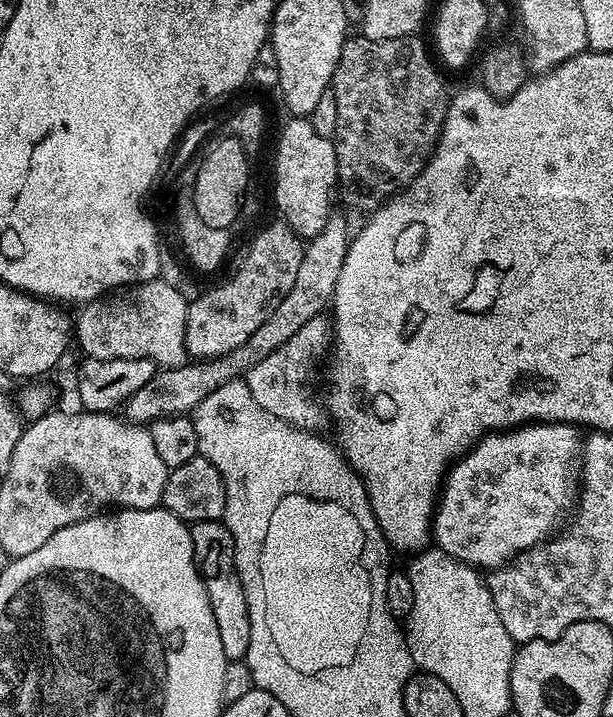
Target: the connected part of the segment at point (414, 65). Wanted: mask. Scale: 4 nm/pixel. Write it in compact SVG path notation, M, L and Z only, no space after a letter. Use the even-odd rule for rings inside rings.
M352 34L342 46L330 90L338 106L336 175L349 205L365 210L379 208L427 166L436 149L450 91L420 38L413 34L371 40Z

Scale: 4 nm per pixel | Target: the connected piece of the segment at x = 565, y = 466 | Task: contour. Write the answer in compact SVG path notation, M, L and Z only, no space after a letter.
M533 422L531 424L521 424L518 428L497 430L477 440L463 456L459 457L449 467L442 481L442 487L438 493L432 517L432 530L430 533L435 547L441 548L443 552L454 558L458 558L463 564L471 564L477 570L495 570L504 567L506 564L511 564L521 552L526 552L530 548L543 544L569 519L570 513L578 500L578 465L582 460L582 435L580 436L580 432L581 429L574 424Z

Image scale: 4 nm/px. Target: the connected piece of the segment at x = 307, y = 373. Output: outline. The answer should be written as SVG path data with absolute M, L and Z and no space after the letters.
M321 314L310 318L290 342L278 346L274 354L268 354L258 362L246 374L250 394L254 394L254 402L262 406L274 418L285 420L288 424L293 424L296 428L302 428L305 432L313 434L319 433L320 428L329 427L330 417L328 409L323 403L316 401L316 392L312 389L312 379L316 376L316 367L320 364L320 359L324 356L324 351L329 351L330 345L334 340L334 328L330 323L329 317Z

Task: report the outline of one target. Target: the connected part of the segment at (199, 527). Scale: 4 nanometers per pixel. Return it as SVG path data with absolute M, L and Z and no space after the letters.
M197 520L191 525L190 531L196 569L200 571L206 594L210 598L210 610L214 614L214 626L218 626L222 654L226 654L230 662L244 660L250 650L250 610L236 569L234 538L228 527L218 520Z

